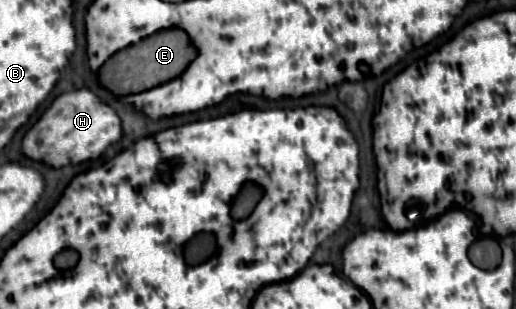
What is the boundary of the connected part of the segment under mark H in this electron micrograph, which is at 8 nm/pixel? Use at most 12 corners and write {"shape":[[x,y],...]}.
{"shape":[[92,91],[54,99],[22,153],[54,169],[98,159],[120,137]]}

